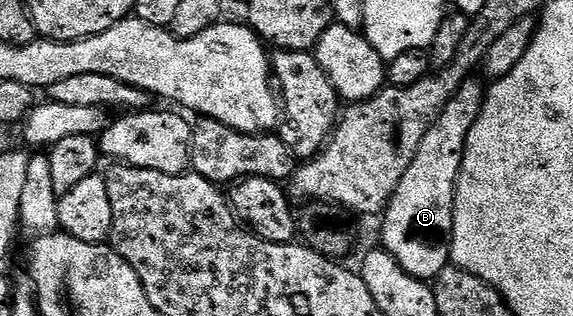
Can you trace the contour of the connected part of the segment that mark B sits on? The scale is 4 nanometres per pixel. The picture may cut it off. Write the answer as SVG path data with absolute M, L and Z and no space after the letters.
M469 78L458 86L430 130L426 130L422 146L418 146L406 174L402 174L402 182L398 182L398 190L394 190L382 213L383 251L390 253L406 274L419 280L435 281L437 274L449 267L456 183L460 177L466 138L478 118L485 93L485 85L480 85L476 78Z

